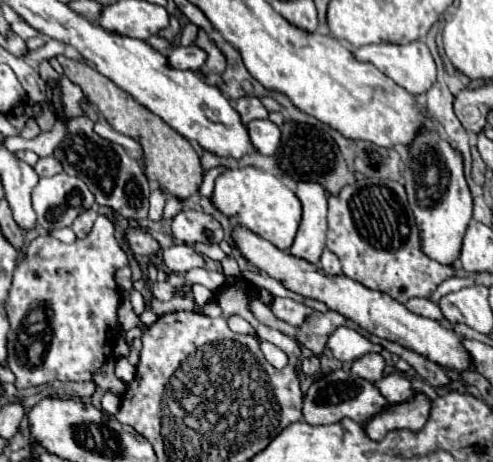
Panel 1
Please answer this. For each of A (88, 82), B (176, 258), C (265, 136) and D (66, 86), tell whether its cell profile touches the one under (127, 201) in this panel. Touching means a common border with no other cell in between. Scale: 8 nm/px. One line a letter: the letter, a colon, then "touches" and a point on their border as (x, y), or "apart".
A: touches (146, 174)
B: apart
C: apart
D: touches (75, 117)

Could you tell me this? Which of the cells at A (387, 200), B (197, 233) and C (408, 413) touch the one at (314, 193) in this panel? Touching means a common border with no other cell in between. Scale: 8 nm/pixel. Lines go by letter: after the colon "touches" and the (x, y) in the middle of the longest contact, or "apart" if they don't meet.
A: touches (326, 221)
B: apart
C: apart

